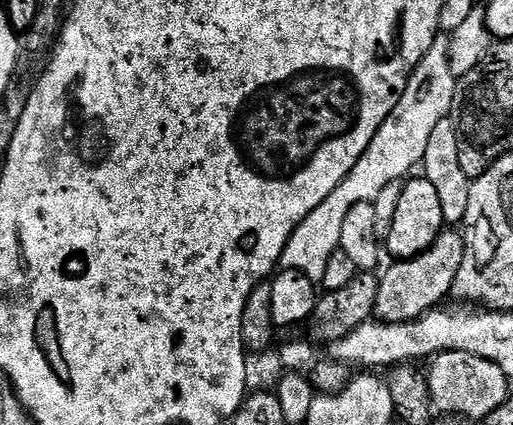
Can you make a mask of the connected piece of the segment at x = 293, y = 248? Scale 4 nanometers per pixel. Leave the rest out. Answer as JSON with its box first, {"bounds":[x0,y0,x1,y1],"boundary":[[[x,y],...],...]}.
{"bounds":[281,39,457,282],"boundary":[[[436,39],[435,45],[413,70],[405,86],[405,94],[401,94],[397,106],[369,142],[369,150],[361,154],[341,186],[337,186],[337,190],[333,190],[333,194],[329,194],[329,198],[325,198],[325,202],[321,202],[321,206],[317,206],[317,210],[309,214],[309,218],[299,223],[283,251],[281,264],[284,269],[299,271],[314,282],[322,281],[329,258],[340,251],[341,225],[345,223],[345,214],[349,214],[353,206],[374,202],[377,194],[381,194],[381,190],[385,190],[389,182],[403,180],[411,174],[406,172],[411,172],[414,168],[416,171],[422,165],[425,146],[429,146],[429,138],[433,135],[437,122],[448,119],[455,107],[457,78],[449,66],[447,46],[446,39]]]}

